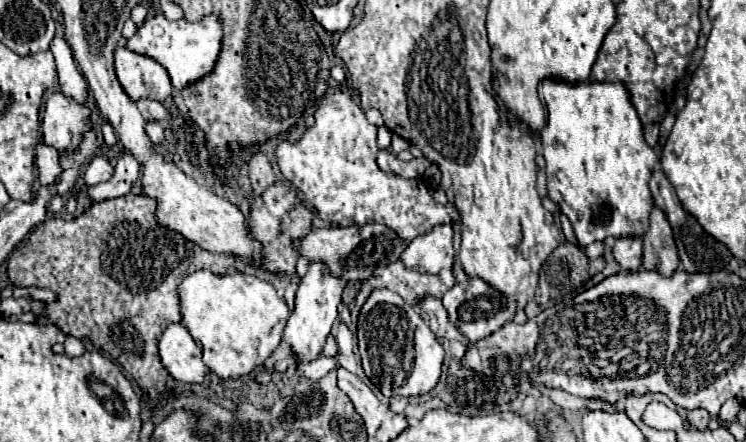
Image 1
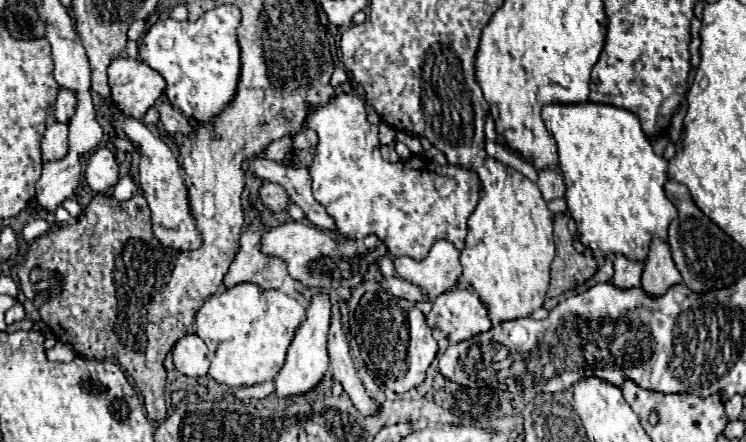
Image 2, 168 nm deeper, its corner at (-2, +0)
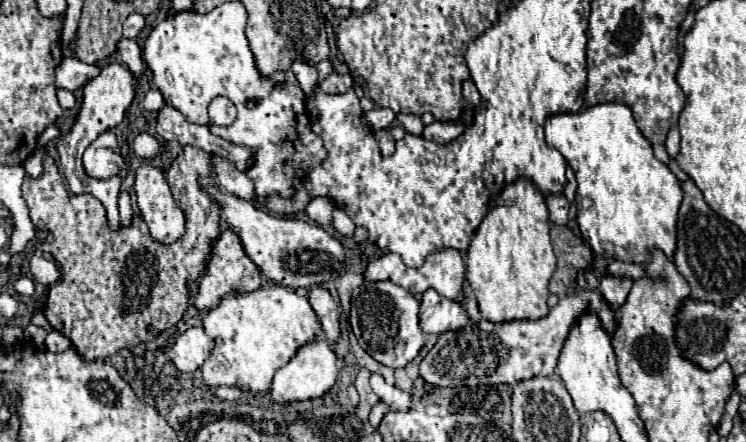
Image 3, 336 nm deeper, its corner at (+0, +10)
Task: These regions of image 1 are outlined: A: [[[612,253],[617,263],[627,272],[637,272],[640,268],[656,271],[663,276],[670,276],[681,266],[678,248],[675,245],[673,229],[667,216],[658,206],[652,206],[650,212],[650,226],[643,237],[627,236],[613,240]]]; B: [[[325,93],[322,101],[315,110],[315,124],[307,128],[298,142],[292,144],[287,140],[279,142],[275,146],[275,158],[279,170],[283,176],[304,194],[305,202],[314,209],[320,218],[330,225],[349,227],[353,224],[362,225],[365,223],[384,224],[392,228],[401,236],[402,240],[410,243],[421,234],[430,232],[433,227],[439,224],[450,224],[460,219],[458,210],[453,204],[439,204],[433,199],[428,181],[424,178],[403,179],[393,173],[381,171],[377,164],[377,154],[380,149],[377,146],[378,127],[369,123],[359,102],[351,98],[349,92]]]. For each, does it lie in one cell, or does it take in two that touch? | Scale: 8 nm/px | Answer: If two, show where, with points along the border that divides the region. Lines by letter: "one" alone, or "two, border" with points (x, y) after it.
A: two, border (642, 237), (642, 252), (641, 267)
B: one

